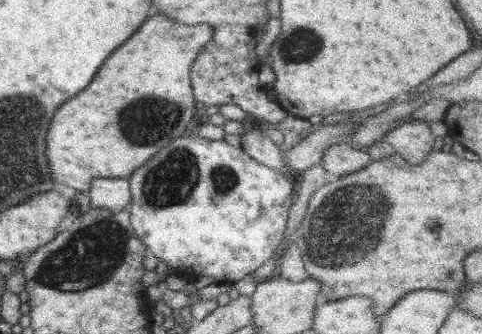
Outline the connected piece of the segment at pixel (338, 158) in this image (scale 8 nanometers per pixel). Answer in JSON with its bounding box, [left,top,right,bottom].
[321,143,371,177]

